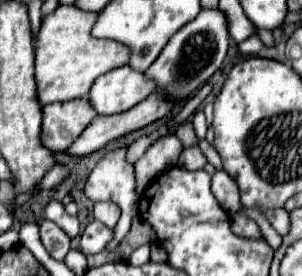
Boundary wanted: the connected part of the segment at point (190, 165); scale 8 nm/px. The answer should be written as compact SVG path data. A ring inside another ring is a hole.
M193 146L185 149L178 161L178 165L190 171L202 169L207 164L207 160L200 150L199 146Z

